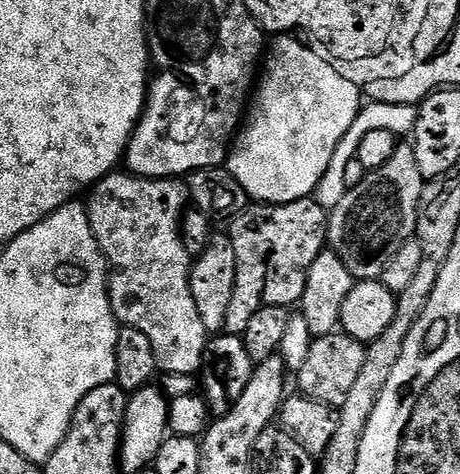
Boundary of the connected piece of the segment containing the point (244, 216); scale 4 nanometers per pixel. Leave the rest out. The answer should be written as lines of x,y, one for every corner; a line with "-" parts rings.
316,197
287,204
253,204
232,219
227,233
235,248
235,296
227,308
224,333
244,335
251,316
264,306
296,307
300,303
311,264
327,246
329,214

